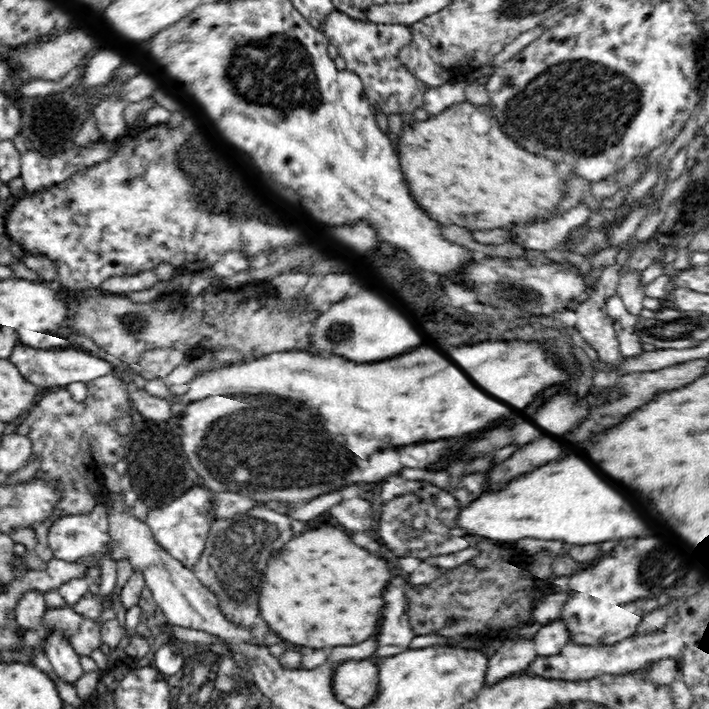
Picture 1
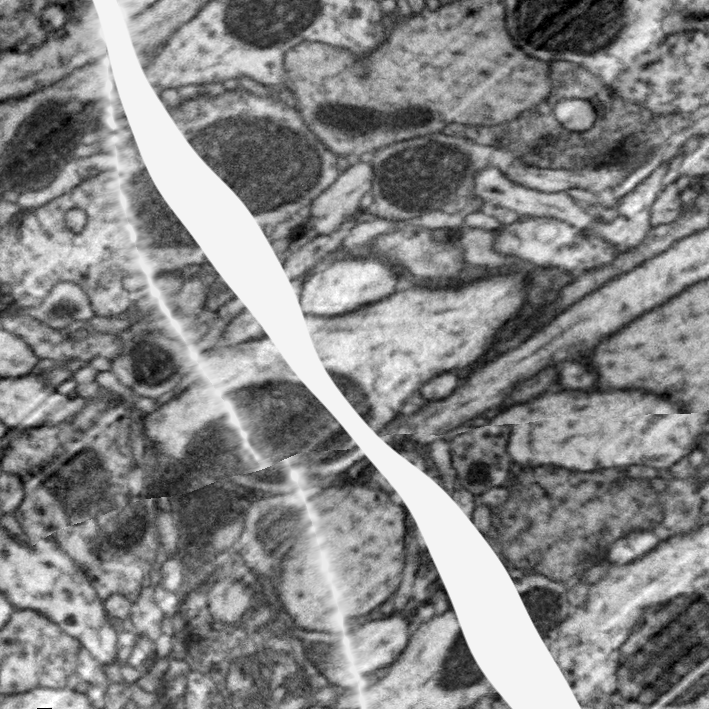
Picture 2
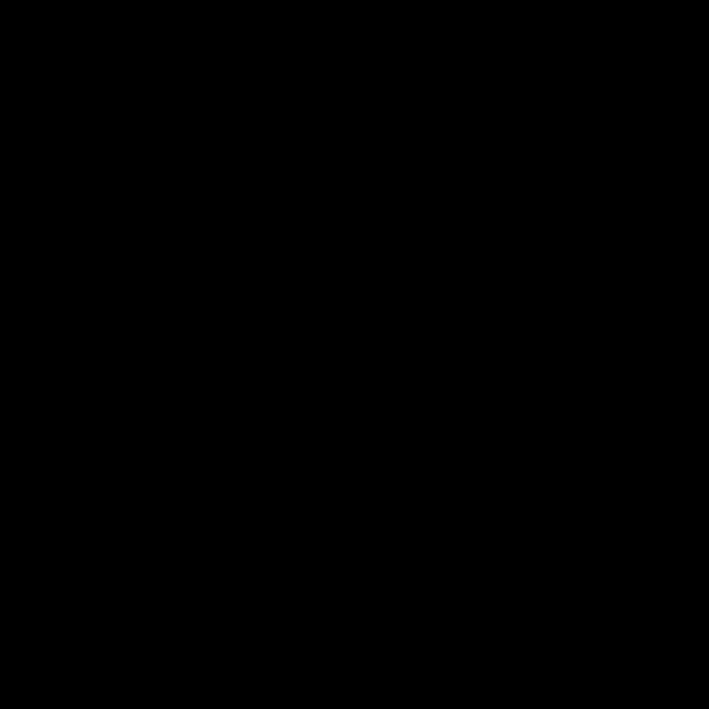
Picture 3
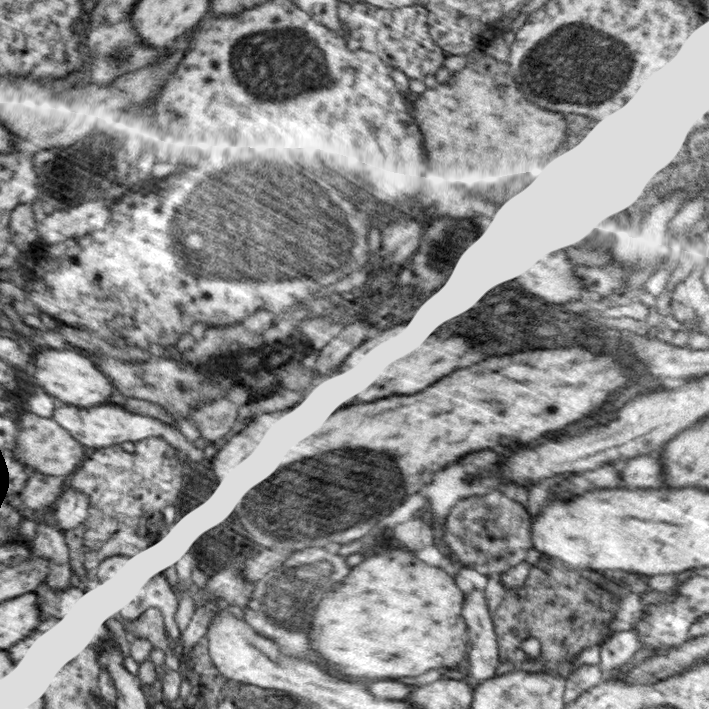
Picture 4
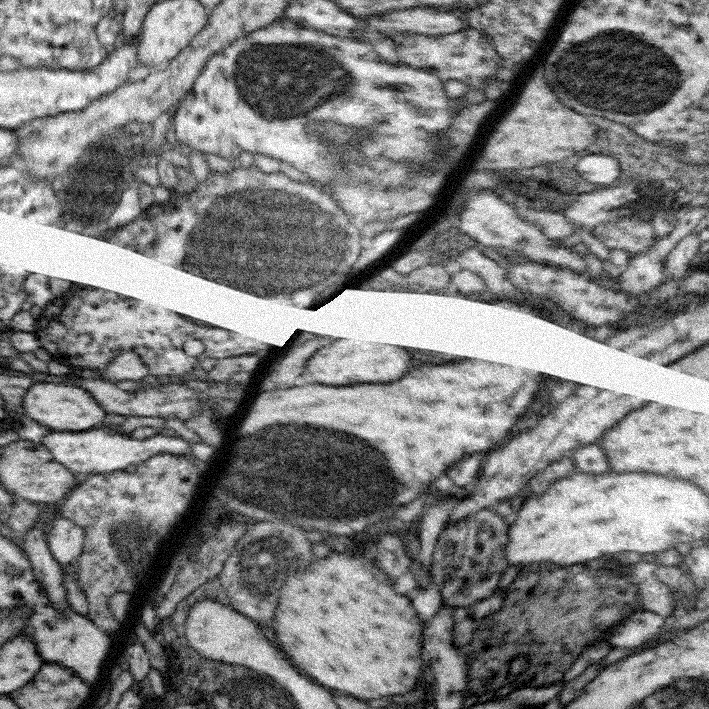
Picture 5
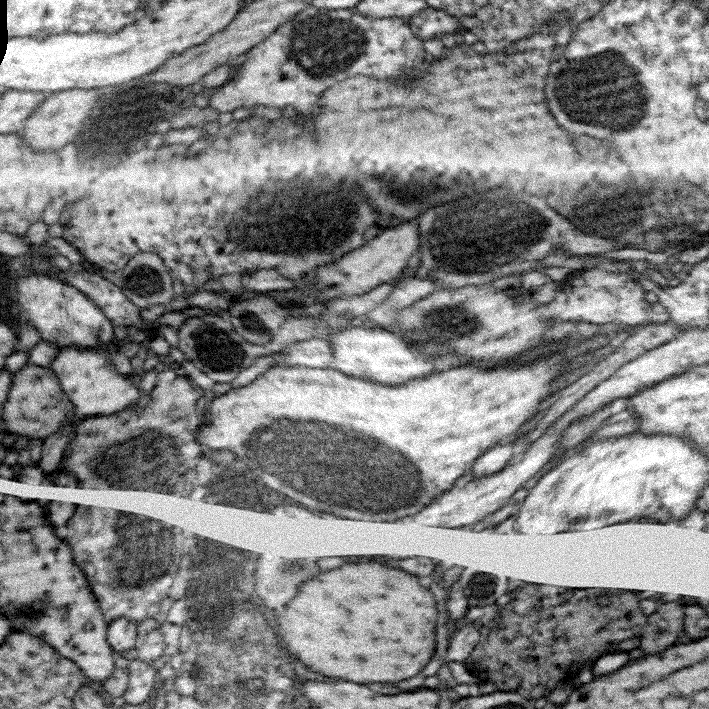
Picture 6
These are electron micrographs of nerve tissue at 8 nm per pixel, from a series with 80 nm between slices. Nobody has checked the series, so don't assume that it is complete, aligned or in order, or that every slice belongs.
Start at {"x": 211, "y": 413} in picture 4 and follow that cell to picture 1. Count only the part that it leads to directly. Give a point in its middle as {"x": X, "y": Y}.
{"x": 159, "y": 365}

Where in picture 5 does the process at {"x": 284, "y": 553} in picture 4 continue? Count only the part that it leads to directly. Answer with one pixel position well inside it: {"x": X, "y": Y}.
{"x": 210, "y": 561}

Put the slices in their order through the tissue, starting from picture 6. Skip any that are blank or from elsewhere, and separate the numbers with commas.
6, 2, 5, 4, 1

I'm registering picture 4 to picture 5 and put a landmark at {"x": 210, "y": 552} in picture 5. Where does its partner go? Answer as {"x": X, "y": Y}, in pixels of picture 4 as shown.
{"x": 235, "y": 581}

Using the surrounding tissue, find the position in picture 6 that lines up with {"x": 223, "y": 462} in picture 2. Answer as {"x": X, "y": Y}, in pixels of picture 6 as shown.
{"x": 289, "y": 464}

